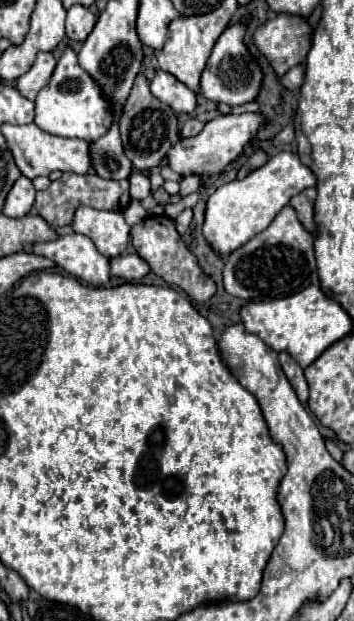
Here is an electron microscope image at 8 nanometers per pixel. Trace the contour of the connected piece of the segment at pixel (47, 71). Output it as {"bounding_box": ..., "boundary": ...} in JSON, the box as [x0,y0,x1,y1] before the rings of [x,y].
{"bounding_box":[17,51,57,101],"boundary":[[[51,51],[39,53],[33,67],[17,79],[17,89],[21,91],[21,95],[33,101],[35,95],[39,93],[39,89],[43,89],[49,83],[51,75],[55,71],[55,65],[57,65],[57,59]]]}

